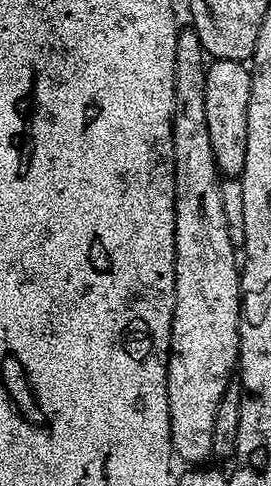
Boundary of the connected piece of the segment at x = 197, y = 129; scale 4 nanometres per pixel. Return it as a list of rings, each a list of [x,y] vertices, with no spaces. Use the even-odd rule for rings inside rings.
[[[178,30],[173,110],[173,172],[177,186],[175,309],[167,397],[173,454],[180,462],[182,459],[189,463],[185,465],[201,465],[212,456],[211,429],[215,429],[219,401],[239,367],[243,319],[239,255],[231,245],[231,237],[227,237],[219,172],[207,133],[207,108],[203,105],[206,66],[207,56],[197,32]]]

